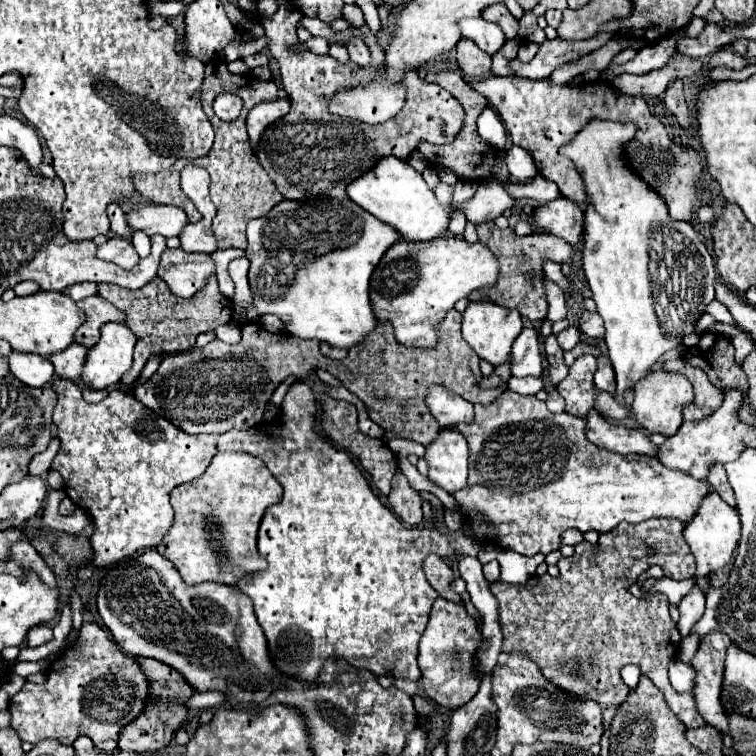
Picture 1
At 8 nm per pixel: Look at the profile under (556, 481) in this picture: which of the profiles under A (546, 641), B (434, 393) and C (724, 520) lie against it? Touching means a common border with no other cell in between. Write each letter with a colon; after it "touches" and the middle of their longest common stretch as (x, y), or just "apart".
A: touches (644, 520)
B: touches (467, 421)
C: touches (699, 506)

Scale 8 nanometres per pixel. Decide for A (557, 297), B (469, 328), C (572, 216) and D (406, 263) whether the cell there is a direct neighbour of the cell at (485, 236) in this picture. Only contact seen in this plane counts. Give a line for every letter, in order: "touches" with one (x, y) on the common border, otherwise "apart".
A: touches (545, 294)
B: touches (499, 305)
C: touches (556, 236)
D: touches (498, 264)

